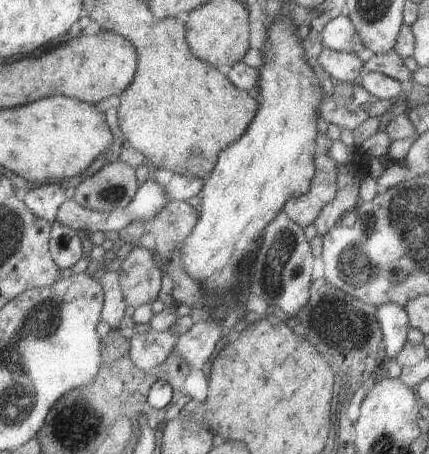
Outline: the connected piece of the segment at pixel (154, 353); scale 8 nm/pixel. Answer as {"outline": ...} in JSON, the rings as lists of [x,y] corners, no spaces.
{"outline":[[[171,330],[134,334],[131,338],[133,361],[145,371],[154,371],[175,351],[180,337]]]}

